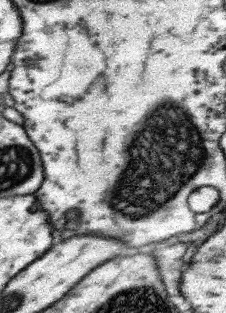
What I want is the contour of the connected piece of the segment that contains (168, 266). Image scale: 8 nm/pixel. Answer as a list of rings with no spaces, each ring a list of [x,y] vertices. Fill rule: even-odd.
[[[157,242],[149,251],[150,256],[155,260],[159,278],[167,291],[167,295],[180,295],[179,277],[183,271],[183,253],[185,253],[187,243],[177,242],[175,244],[165,244]]]

